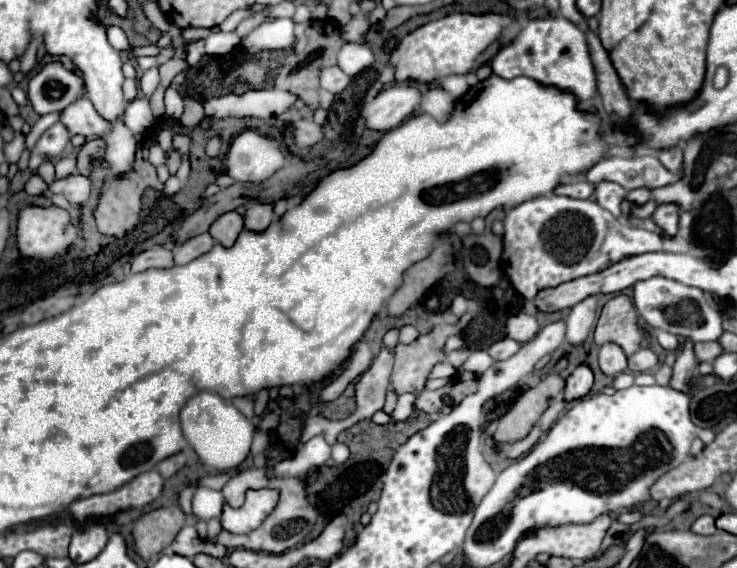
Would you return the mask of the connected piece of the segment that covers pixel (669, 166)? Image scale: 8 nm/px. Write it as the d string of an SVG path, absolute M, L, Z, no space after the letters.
M668 148L668 150L660 150L658 152L658 160L662 162L662 166L670 172L678 172L682 168L682 148Z

